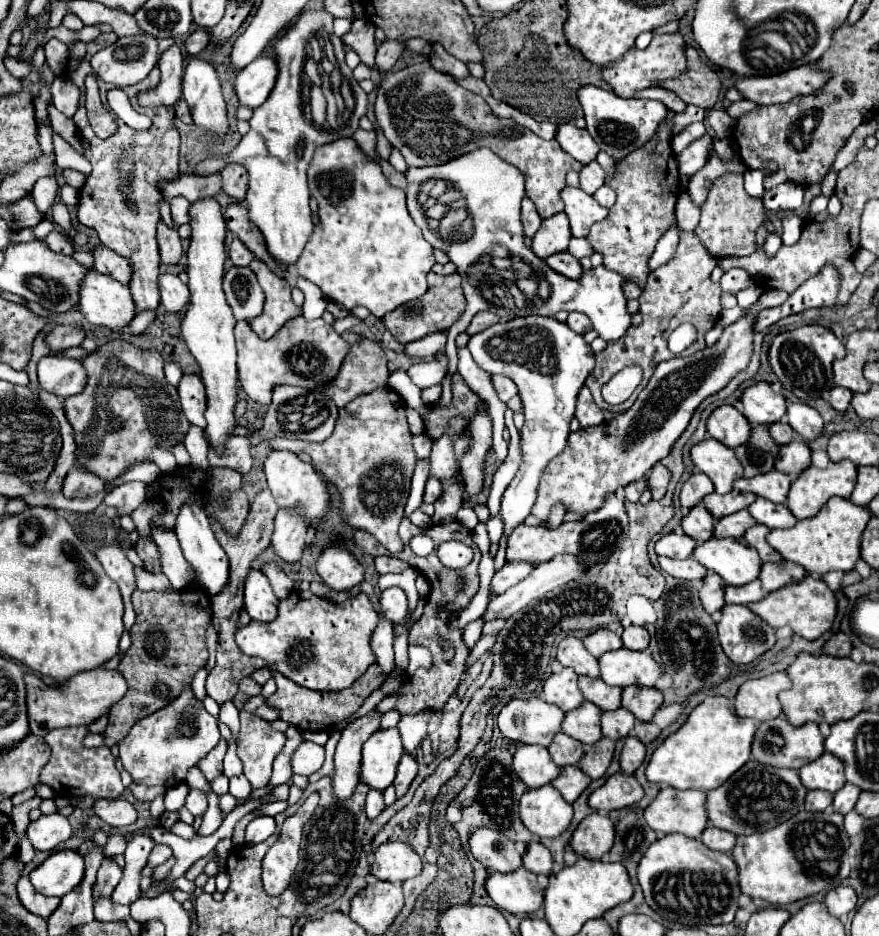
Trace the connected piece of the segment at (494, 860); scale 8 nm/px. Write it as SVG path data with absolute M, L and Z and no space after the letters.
M480 826L470 832L470 852L488 872L514 872L522 866L522 846L504 834Z

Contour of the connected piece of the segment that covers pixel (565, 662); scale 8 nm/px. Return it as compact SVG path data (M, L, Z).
M566 636L558 644L558 656L556 658L562 666L574 668L574 672L580 676L590 676L590 678L600 676L598 660L584 648L582 640L576 636Z

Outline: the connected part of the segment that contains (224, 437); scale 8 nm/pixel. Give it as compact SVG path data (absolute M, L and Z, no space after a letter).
M202 198L198 202L190 204L190 248L188 248L188 290L190 290L190 302L182 318L182 330L180 336L184 338L188 350L196 358L200 366L200 378L206 386L206 440L208 446L222 456L226 452L226 442L230 440L236 418L234 418L234 406L238 402L238 374L236 374L236 344L234 344L234 324L236 318L230 310L230 304L226 302L224 290L222 290L222 276L224 276L224 238L226 238L226 220L222 214L222 206L216 198Z

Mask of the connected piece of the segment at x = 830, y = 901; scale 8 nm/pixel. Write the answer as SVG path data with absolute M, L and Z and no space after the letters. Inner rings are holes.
M836 886L836 888L832 888L826 894L824 904L828 906L828 910L830 910L832 916L836 916L836 918L846 916L848 912L852 912L856 908L854 888L850 888L850 886Z

